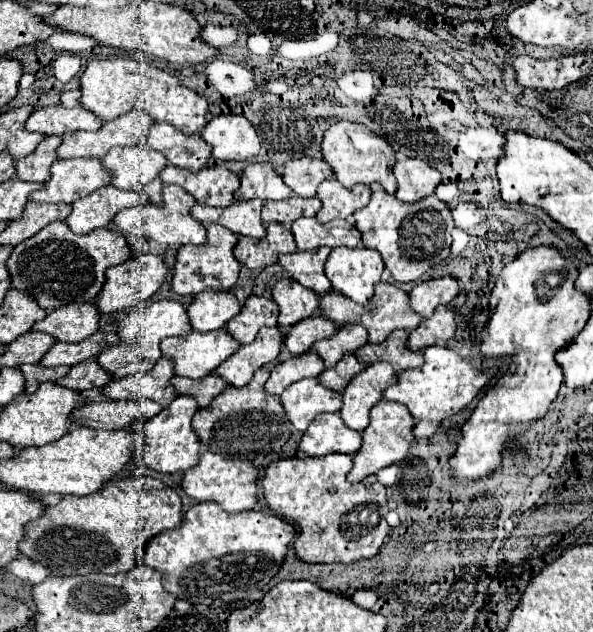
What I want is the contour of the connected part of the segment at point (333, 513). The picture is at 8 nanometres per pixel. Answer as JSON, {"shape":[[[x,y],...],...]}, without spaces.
{"shape":[[[329,454],[323,458],[285,458],[269,464],[269,468],[265,470],[261,484],[267,506],[275,514],[283,516],[285,520],[293,522],[299,528],[295,540],[295,552],[301,560],[321,562],[321,564],[333,564],[333,562],[353,564],[361,558],[373,558],[383,546],[385,538],[389,536],[389,524],[385,522],[385,516],[389,512],[385,486],[375,476],[369,476],[357,484],[349,484],[345,476],[349,474],[351,468],[353,468],[351,456]]]}

